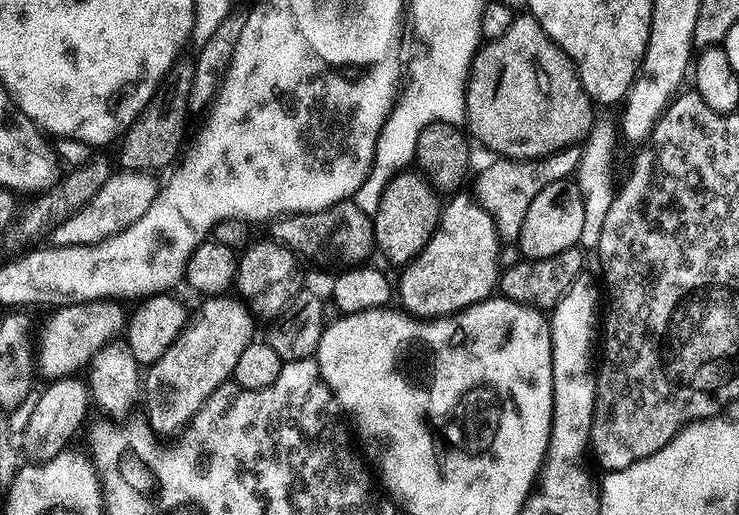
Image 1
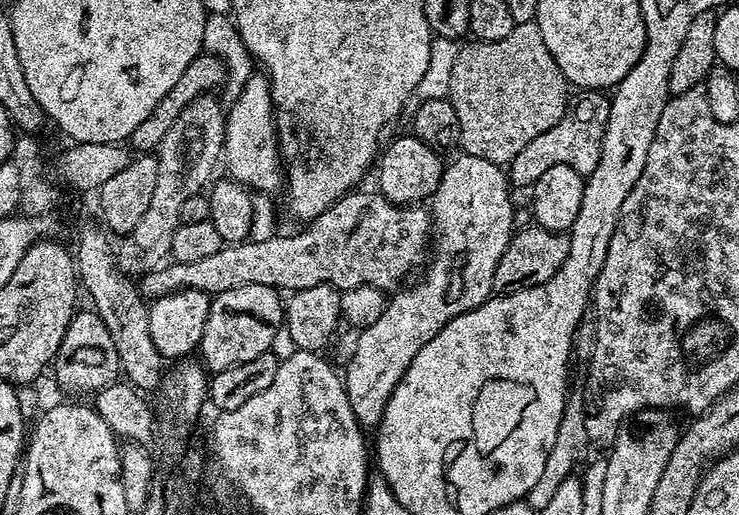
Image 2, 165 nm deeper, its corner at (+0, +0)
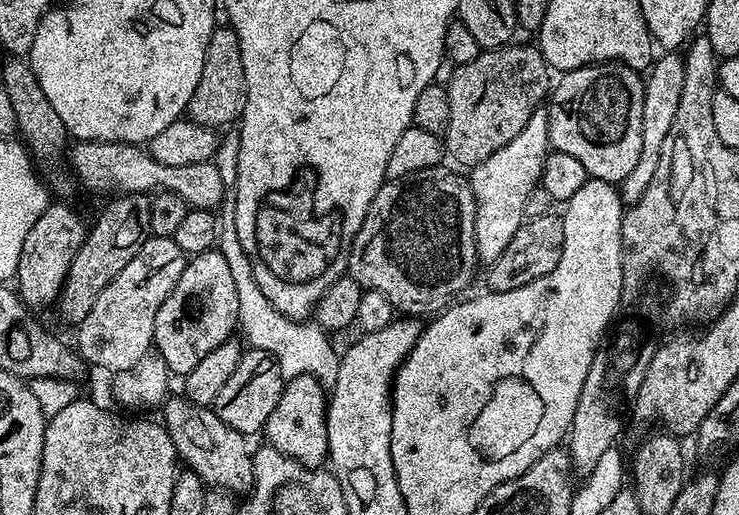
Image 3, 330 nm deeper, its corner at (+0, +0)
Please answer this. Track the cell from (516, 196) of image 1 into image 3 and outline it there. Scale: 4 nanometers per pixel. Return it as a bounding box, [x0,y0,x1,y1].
[546,64,644,185]

